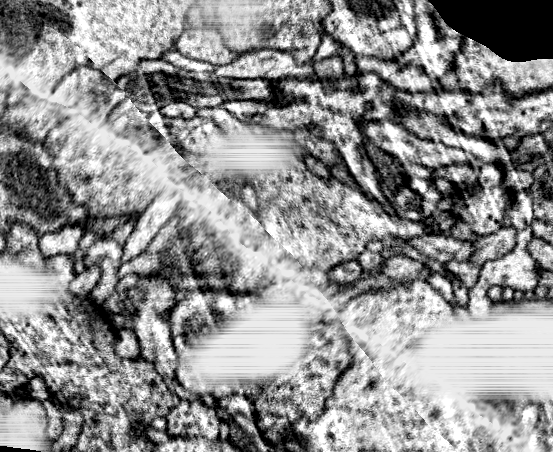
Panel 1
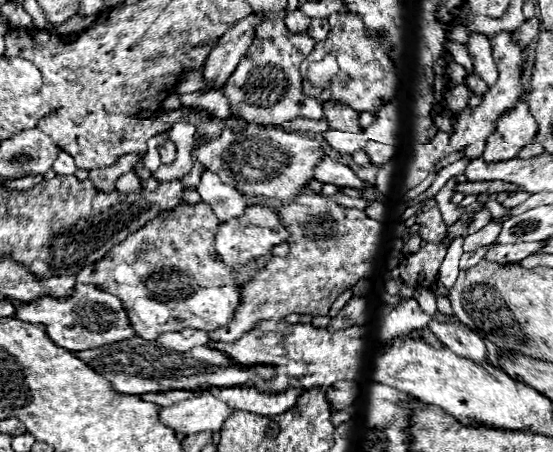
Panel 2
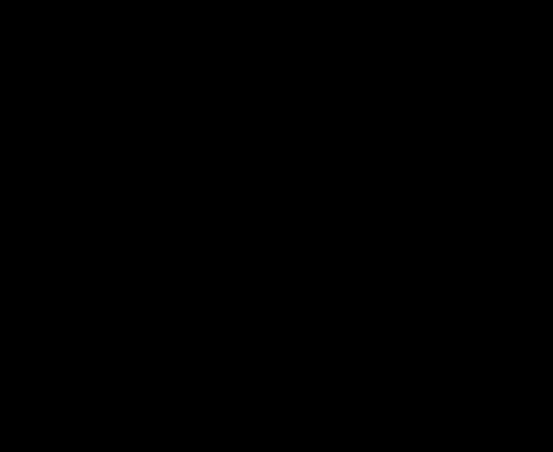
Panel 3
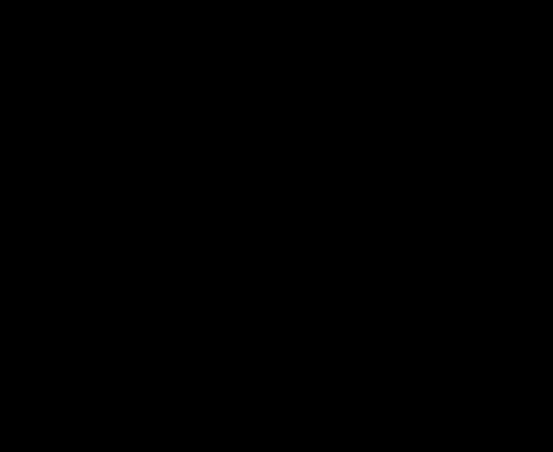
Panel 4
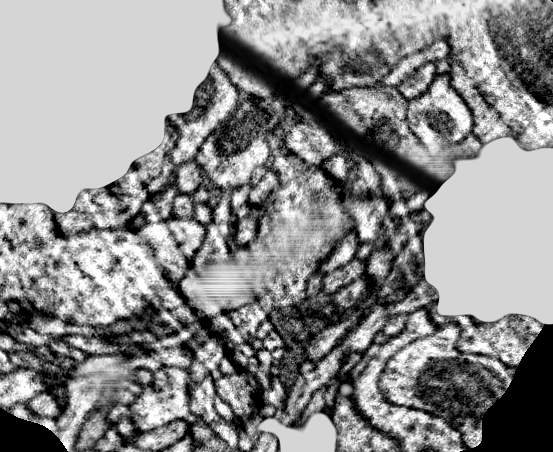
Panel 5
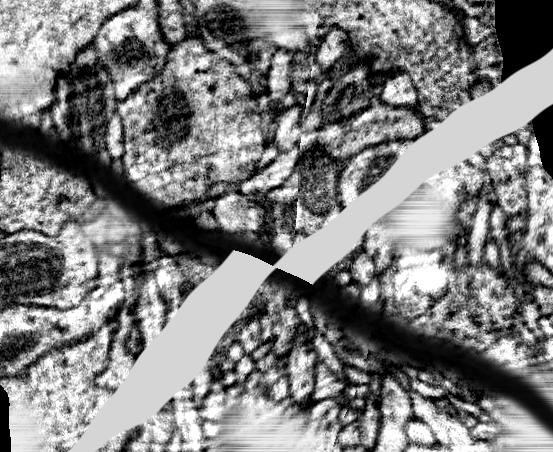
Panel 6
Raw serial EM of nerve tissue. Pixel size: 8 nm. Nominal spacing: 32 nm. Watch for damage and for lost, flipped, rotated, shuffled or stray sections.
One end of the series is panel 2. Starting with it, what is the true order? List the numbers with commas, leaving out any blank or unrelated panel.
2, 1, 6, 5

